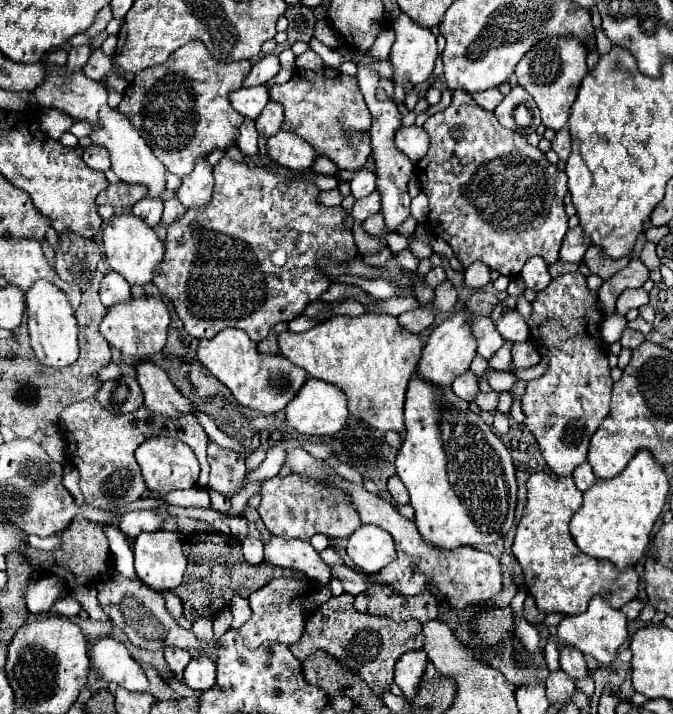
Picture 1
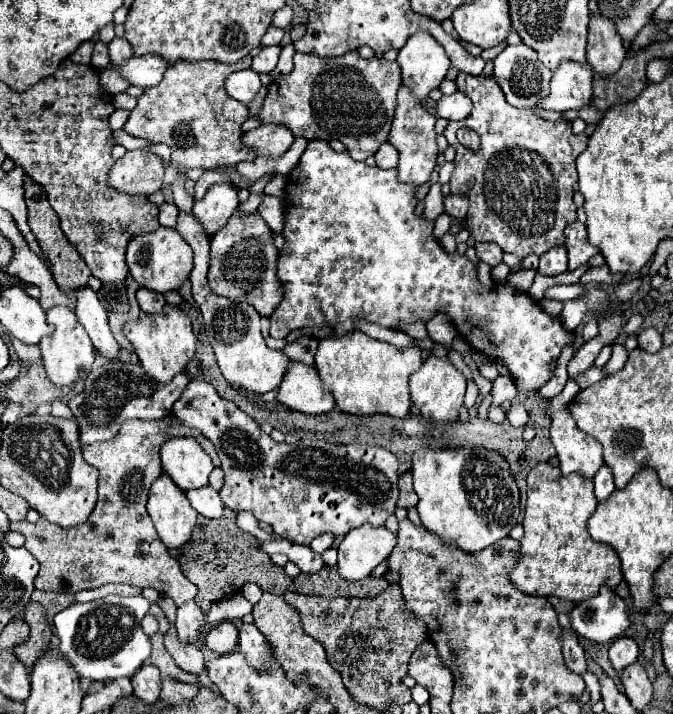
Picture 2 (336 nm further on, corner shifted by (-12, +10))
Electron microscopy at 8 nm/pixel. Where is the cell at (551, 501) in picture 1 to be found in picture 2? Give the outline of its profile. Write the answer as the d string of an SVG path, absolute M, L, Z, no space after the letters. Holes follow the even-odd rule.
M538 463L528 475L528 505L524 515L524 537L518 565L510 581L524 593L536 597L560 597L580 603L594 597L602 585L616 589L622 581L620 559L610 545L596 543L586 531L586 521L594 513L598 499L592 479L570 473L564 477L558 467Z

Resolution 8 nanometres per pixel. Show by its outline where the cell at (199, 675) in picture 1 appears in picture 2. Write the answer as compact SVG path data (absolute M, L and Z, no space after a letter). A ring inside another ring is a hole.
M220 623L218 627L210 627L204 639L204 645L218 655L230 653L236 647L236 643L238 643L238 629L234 627L234 623Z

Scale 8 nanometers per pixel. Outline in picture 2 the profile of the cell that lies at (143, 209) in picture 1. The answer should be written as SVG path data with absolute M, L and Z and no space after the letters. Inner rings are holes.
M162 203L158 205L158 221L164 227L174 227L176 225L176 215L178 215L178 207L172 203Z

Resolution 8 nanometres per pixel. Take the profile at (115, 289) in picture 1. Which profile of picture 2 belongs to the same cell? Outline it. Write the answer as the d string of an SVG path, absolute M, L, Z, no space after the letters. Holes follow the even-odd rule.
M140 287L136 291L136 299L138 299L138 305L144 313L160 313L162 307L164 307L164 295L156 293L156 291L150 291L150 289L144 289Z

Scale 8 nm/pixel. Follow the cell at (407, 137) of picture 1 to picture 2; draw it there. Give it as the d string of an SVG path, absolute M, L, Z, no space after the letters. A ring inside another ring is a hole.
M454 93L450 97L442 97L438 103L436 103L436 113L438 117L442 119L448 119L448 121L460 121L464 117L468 117L472 111L472 101L462 95L462 93Z

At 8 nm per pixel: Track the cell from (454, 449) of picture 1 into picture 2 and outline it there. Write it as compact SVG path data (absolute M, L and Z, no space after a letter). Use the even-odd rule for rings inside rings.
M420 447L412 457L414 491L420 497L416 509L422 525L456 543L462 551L478 553L502 537L520 517L520 493L508 461L490 449L460 447L460 449L432 449Z

